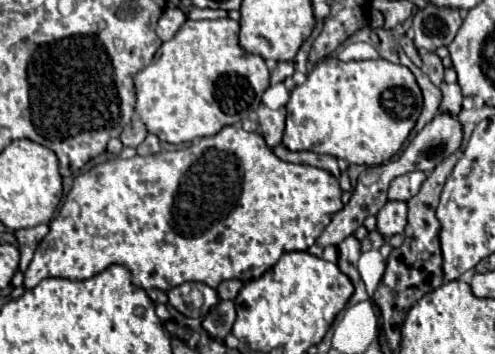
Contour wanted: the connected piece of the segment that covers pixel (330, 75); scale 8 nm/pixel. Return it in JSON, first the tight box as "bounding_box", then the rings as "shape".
{"bounding_box":[282,58,422,166],"shape":[[[326,58],[316,64],[314,72],[306,78],[304,84],[296,86],[290,92],[286,104],[286,130],[282,144],[292,150],[310,150],[316,154],[330,154],[334,158],[344,158],[350,164],[378,166],[390,160],[408,138],[410,130],[416,124],[416,118],[422,110],[422,94],[416,84],[414,74],[400,64],[388,60],[362,60],[362,62],[342,62],[338,58]]]}

